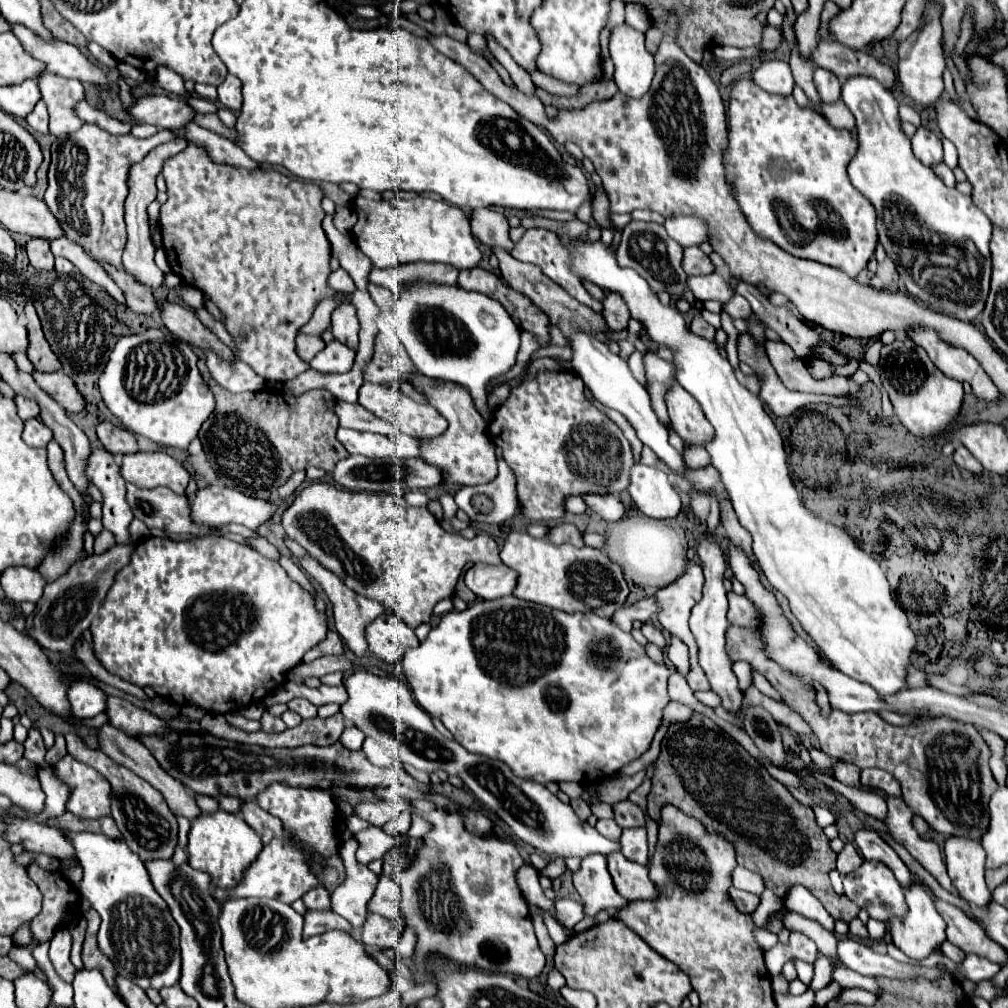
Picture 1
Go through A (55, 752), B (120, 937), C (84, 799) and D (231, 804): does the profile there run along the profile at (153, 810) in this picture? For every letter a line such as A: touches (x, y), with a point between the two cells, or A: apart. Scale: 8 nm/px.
A: touches (66, 744)
B: touches (132, 849)
C: touches (99, 773)
D: apart

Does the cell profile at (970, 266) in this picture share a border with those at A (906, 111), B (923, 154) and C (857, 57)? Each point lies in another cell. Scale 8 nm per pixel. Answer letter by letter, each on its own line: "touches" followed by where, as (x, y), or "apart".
A: touches (898, 111)
B: touches (917, 157)
C: touches (875, 79)

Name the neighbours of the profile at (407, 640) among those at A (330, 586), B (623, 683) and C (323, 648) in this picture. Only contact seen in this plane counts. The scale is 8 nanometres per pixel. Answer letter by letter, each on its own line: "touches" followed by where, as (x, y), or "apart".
A: touches (365, 636)
B: touches (409, 648)
C: apart

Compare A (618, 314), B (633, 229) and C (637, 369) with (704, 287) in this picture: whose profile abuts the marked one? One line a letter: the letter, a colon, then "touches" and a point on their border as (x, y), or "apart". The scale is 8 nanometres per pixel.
A: apart
B: touches (686, 283)
C: apart

